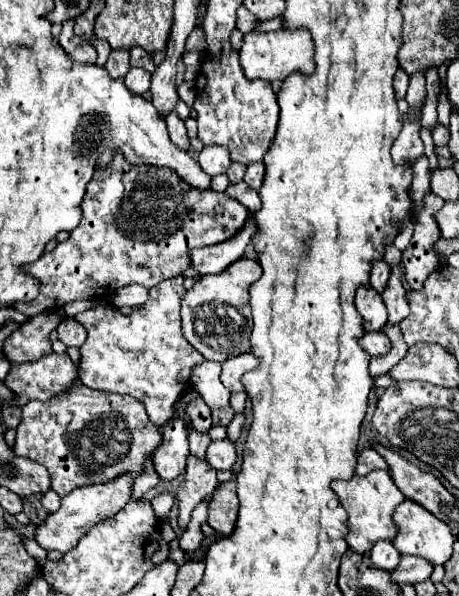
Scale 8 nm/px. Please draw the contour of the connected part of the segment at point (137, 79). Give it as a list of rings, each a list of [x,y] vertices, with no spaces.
[[[139,67],[129,69],[129,73],[125,75],[125,85],[135,95],[143,95],[145,91],[149,91],[149,83],[151,83],[151,73],[141,71]]]

